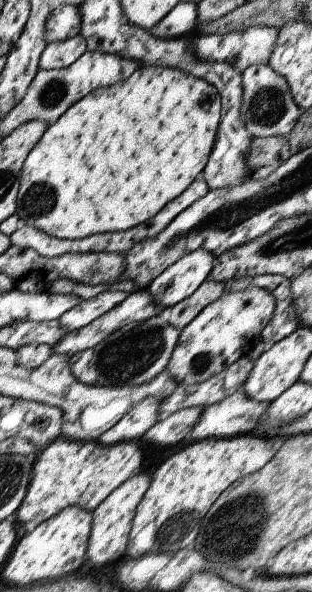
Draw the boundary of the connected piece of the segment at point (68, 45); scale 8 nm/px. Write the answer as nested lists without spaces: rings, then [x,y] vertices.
[[[82,36],[47,43],[40,58],[40,68],[44,70],[63,69],[74,64],[88,50],[86,40]]]

